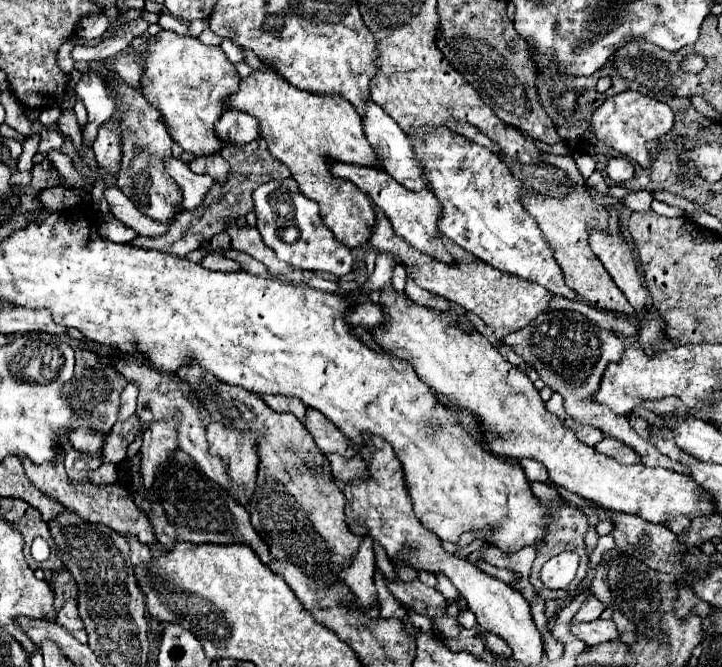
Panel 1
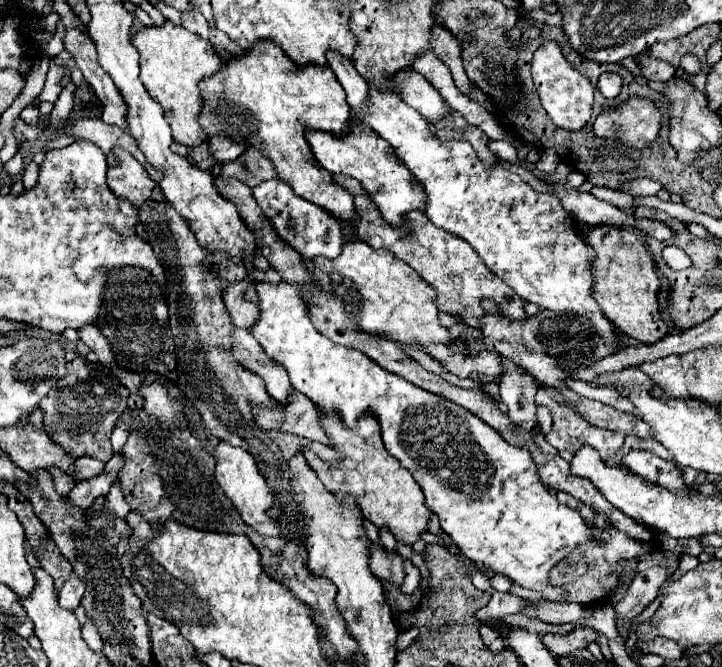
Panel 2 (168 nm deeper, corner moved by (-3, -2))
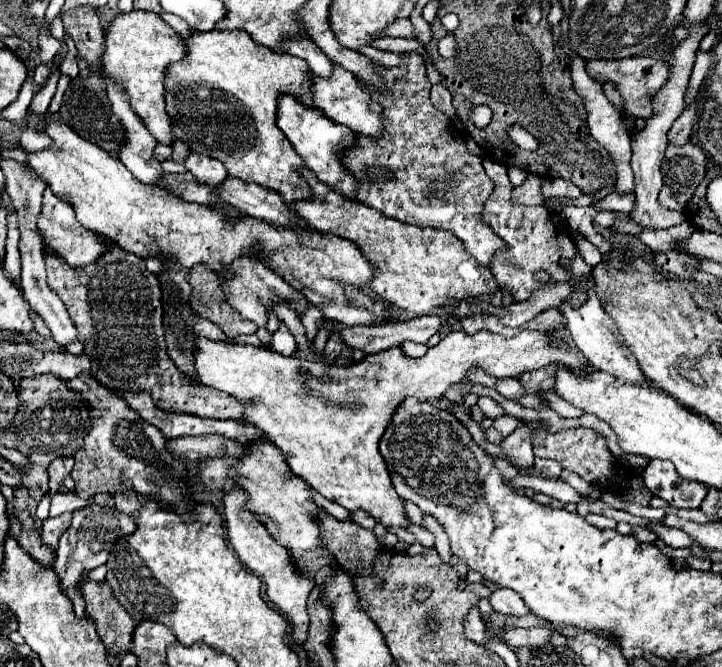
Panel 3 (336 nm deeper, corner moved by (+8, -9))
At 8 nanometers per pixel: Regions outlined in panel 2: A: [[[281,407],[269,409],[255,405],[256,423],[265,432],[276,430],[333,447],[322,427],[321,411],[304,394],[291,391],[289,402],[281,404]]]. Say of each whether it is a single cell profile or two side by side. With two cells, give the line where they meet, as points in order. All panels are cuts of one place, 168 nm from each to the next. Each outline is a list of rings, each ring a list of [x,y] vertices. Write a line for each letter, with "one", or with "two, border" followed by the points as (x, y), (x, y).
A: one

